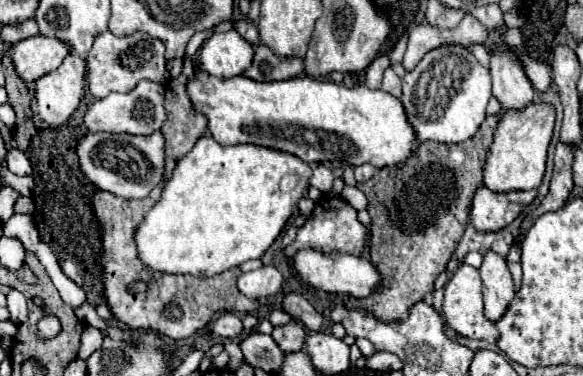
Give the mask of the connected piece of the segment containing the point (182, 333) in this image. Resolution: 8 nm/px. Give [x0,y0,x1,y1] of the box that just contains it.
[92,184,258,340]

